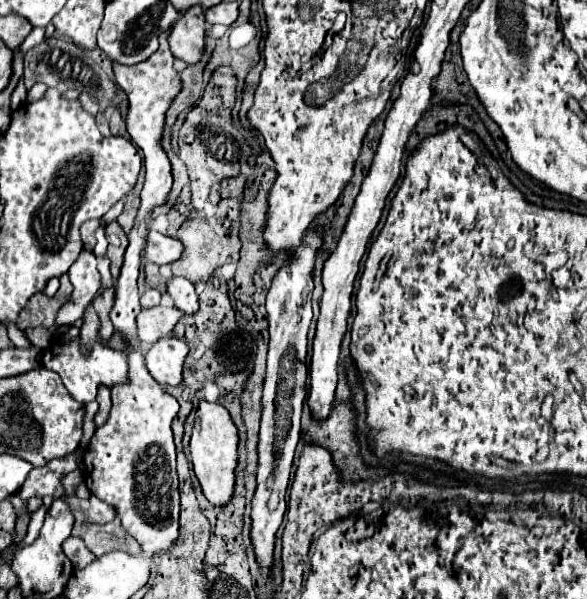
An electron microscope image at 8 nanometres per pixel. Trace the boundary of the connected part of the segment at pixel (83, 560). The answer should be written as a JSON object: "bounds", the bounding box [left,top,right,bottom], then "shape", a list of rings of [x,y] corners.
{"bounds":[63,536,95,568],"shape":[[[71,536],[69,540],[65,540],[63,552],[73,562],[75,568],[85,568],[87,564],[91,564],[95,560],[95,556],[85,548],[85,544],[83,544],[81,538],[73,538]]]}

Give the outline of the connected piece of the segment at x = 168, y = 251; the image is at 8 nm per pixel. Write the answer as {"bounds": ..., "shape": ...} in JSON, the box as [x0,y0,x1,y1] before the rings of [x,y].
{"bounds":[145,232,181,264],"shape":[[[149,232],[145,244],[145,258],[155,264],[169,264],[181,256],[181,242],[175,238],[167,238],[159,232]]]}

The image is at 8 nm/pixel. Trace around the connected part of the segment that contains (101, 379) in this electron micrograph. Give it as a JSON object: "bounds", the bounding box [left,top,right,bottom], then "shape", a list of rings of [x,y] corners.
{"bounds":[43,336,127,404],"shape":[[[79,336],[69,342],[63,342],[59,338],[53,340],[51,346],[43,350],[43,358],[45,358],[43,366],[57,372],[61,376],[65,388],[69,390],[69,394],[81,404],[95,400],[97,386],[113,386],[113,384],[125,382],[125,372],[127,372],[125,354],[119,350],[107,348],[99,342],[95,342],[95,346],[89,350],[89,354],[83,354],[83,342]]]}

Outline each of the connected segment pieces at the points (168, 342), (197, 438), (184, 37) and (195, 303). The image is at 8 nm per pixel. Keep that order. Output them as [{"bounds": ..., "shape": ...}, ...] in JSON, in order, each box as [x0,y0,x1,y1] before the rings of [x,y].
[{"bounds":[145,336,189,386],"shape":[[[163,336],[149,348],[145,356],[149,374],[161,386],[177,386],[181,382],[181,366],[187,352],[189,348],[183,340],[175,336]]]},{"bounds":[191,400,237,504],"shape":[[[201,400],[195,422],[193,422],[193,434],[191,434],[191,462],[195,476],[203,488],[205,498],[211,504],[225,504],[233,494],[233,482],[235,482],[235,466],[237,466],[237,428],[227,412],[225,406]]]},{"bounds":[169,6,205,64],"shape":[[[191,6],[181,18],[173,24],[169,34],[169,46],[175,58],[181,58],[185,64],[195,64],[201,60],[205,48],[205,14],[201,6]]]},{"bounds":[167,278,199,314],"shape":[[[171,278],[167,282],[167,296],[173,300],[173,306],[185,314],[195,314],[199,308],[199,296],[187,278]]]}]

